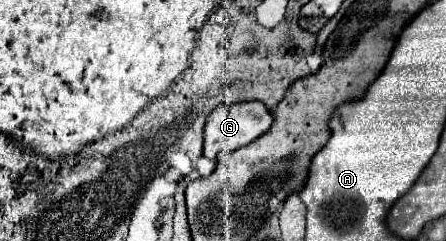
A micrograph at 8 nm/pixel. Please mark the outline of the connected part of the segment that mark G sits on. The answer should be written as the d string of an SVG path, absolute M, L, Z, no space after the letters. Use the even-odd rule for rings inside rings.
M241 102L233 106L219 106L213 110L205 124L205 142L203 142L203 156L215 160L219 152L231 152L237 150L261 134L265 134L273 124L271 112L265 108L263 102Z

